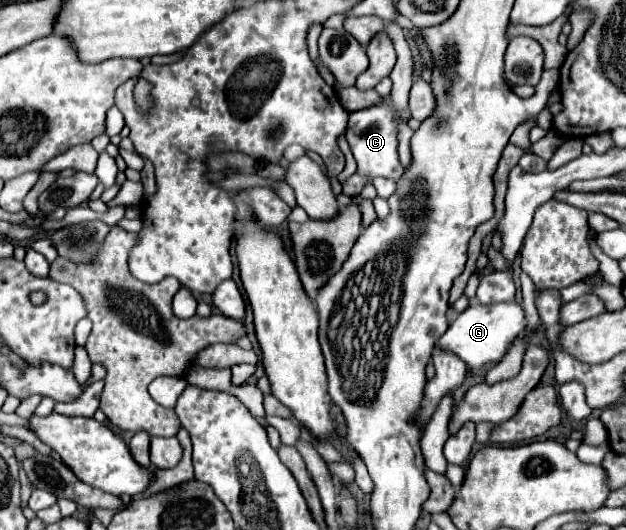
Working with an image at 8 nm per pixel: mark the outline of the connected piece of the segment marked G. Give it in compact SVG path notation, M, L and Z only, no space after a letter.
M470 303L466 311L462 311L446 329L446 333L440 335L436 341L436 349L450 351L458 355L468 369L484 369L490 363L500 361L500 357L506 353L508 345L524 331L524 311L518 303L500 303L500 305L478 305Z

